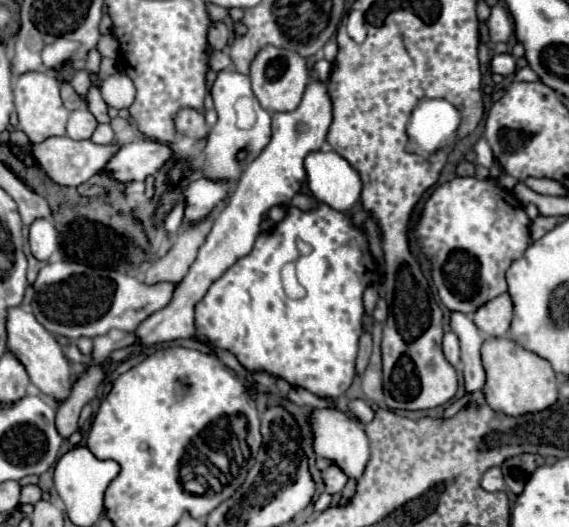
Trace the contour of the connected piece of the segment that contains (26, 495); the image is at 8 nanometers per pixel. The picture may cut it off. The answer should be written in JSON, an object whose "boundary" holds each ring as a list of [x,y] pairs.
{"boundary":[[[25,485],[23,489],[21,489],[21,503],[31,503],[31,505],[35,505],[37,501],[41,499],[41,489],[37,487],[37,485]]]}

